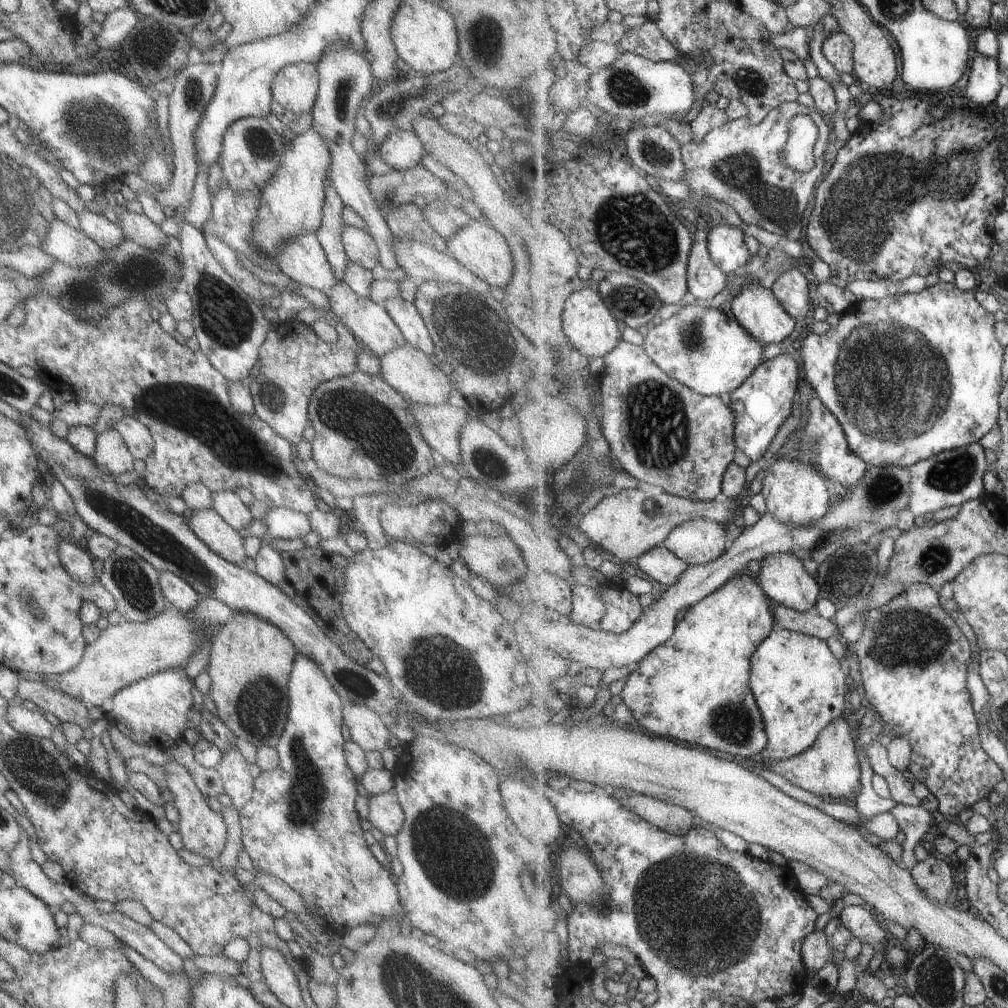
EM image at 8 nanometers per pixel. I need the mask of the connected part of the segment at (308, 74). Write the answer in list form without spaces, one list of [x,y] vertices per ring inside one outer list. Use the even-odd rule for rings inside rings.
[[[295,61],[282,66],[270,84],[273,103],[301,115],[309,113],[318,89],[316,64]]]

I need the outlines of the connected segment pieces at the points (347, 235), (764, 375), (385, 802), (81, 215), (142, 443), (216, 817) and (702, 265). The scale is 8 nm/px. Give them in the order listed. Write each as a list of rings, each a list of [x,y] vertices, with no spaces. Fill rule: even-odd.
[[[342,221],[340,237],[344,253],[349,263],[355,263],[366,269],[372,269],[378,264],[378,250],[371,235],[365,228],[353,228]]]
[[[783,352],[776,357],[765,361],[757,370],[736,390],[730,394],[731,402],[728,404],[733,412],[736,413],[736,445],[751,460],[761,460],[763,454],[767,452],[767,448],[771,446],[771,442],[775,440],[777,432],[781,430],[781,426],[787,422],[787,418],[793,414],[795,410],[795,394],[797,390],[802,388],[799,380],[799,372],[801,366],[795,360],[793,354]]]
[[[393,790],[367,797],[366,827],[375,827],[383,835],[394,834],[401,828],[403,813]]]
[[[89,210],[77,213],[78,228],[87,235],[98,247],[114,249],[125,240],[122,230],[117,223],[107,221],[103,215]]]
[[[129,414],[122,416],[111,428],[121,435],[127,450],[135,460],[144,459],[151,452],[154,442],[149,431]]]
[[[170,759],[162,765],[162,769],[164,770],[164,784],[173,795],[174,807],[178,812],[177,832],[180,834],[182,848],[193,854],[199,854],[199,856],[203,856],[209,861],[213,860],[221,854],[226,842],[226,828],[222,815],[209,809],[205,801],[206,797],[197,790],[195,784],[193,784],[192,776],[183,765]]]
[[[699,220],[696,228],[688,260],[688,289],[698,301],[709,302],[727,286],[727,274],[711,256],[708,224]]]

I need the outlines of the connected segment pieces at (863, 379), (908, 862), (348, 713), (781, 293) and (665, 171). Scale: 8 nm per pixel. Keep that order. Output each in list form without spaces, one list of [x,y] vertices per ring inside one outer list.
[[[939,281],[930,287],[925,287],[918,293],[902,293],[891,295],[884,299],[865,299],[851,304],[842,314],[836,325],[822,334],[807,335],[802,344],[803,361],[805,368],[806,386],[813,389],[829,407],[829,410],[844,425],[848,443],[852,451],[857,453],[868,465],[880,467],[912,467],[918,462],[927,460],[939,453],[950,451],[973,444],[988,435],[1000,422],[1000,394],[1001,374],[1003,374],[1003,360],[1006,353],[1004,344],[996,335],[996,322],[993,313],[987,312],[975,298],[978,289],[963,290],[954,282]]]
[[[899,803],[892,811],[897,818],[906,838],[903,847],[901,865],[906,869],[915,868],[919,862],[915,858],[915,846],[923,841],[923,837],[937,828],[935,816],[920,804]]]
[[[343,702],[342,723],[347,726],[350,740],[364,751],[382,751],[389,748],[390,732],[387,721],[366,706]]]
[[[794,268],[781,272],[771,289],[794,319],[807,316],[811,310],[809,282],[804,271]]]
[[[660,121],[657,125],[637,125],[626,136],[627,158],[648,177],[677,180],[681,174],[681,144]]]

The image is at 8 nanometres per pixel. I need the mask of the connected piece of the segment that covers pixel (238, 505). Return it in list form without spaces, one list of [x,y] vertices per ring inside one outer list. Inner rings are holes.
[[[215,491],[212,493],[211,509],[236,531],[245,528],[253,520],[247,506],[241,503],[233,491]]]

